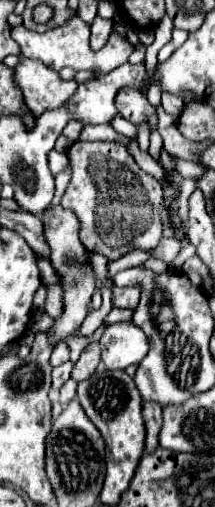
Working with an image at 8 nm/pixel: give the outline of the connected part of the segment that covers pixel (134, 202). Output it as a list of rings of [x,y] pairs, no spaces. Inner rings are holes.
[[[78,141],[68,149],[72,179],[62,195],[62,205],[76,211],[82,229],[80,239],[92,253],[116,261],[134,249],[158,247],[164,225],[160,205],[164,199],[162,185],[142,171],[122,143],[116,141]]]

